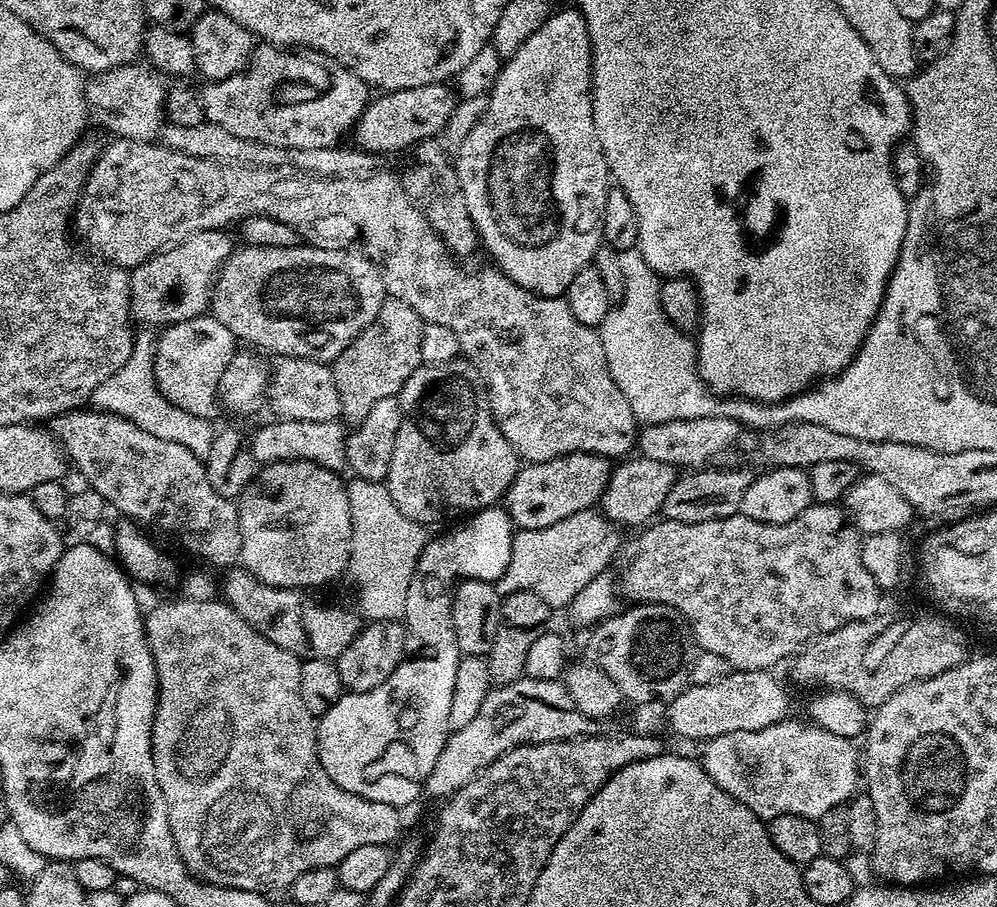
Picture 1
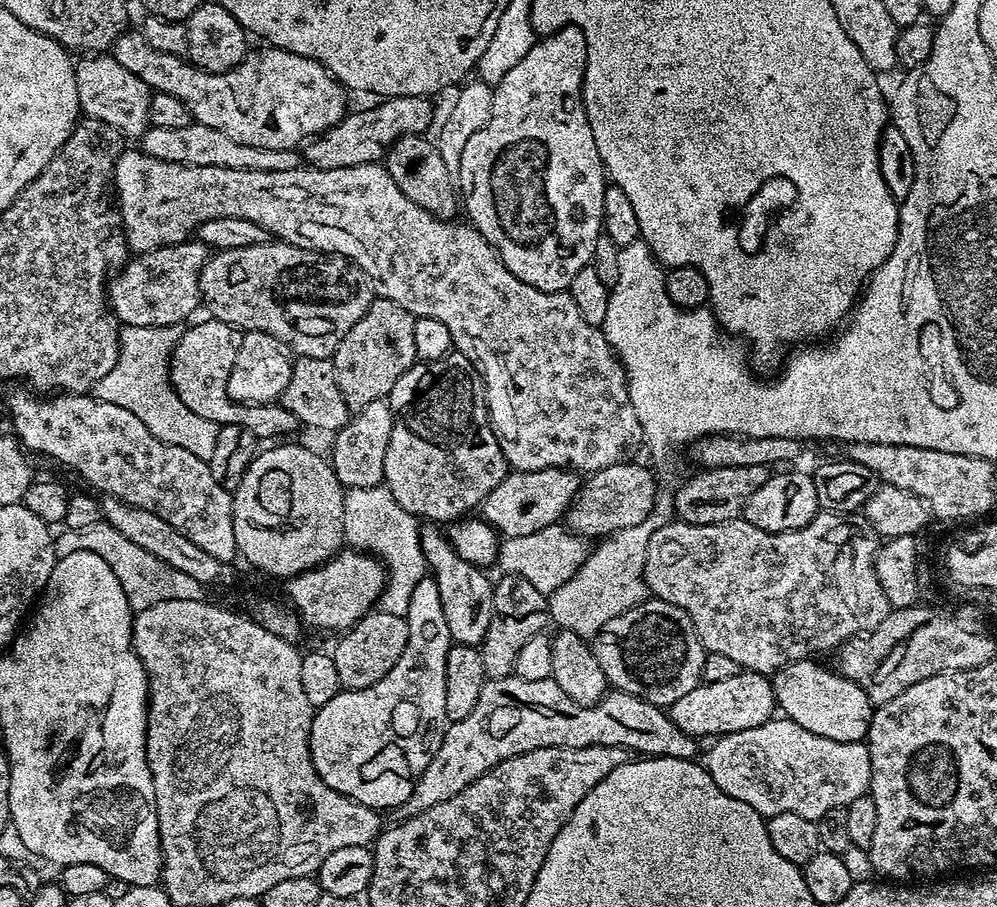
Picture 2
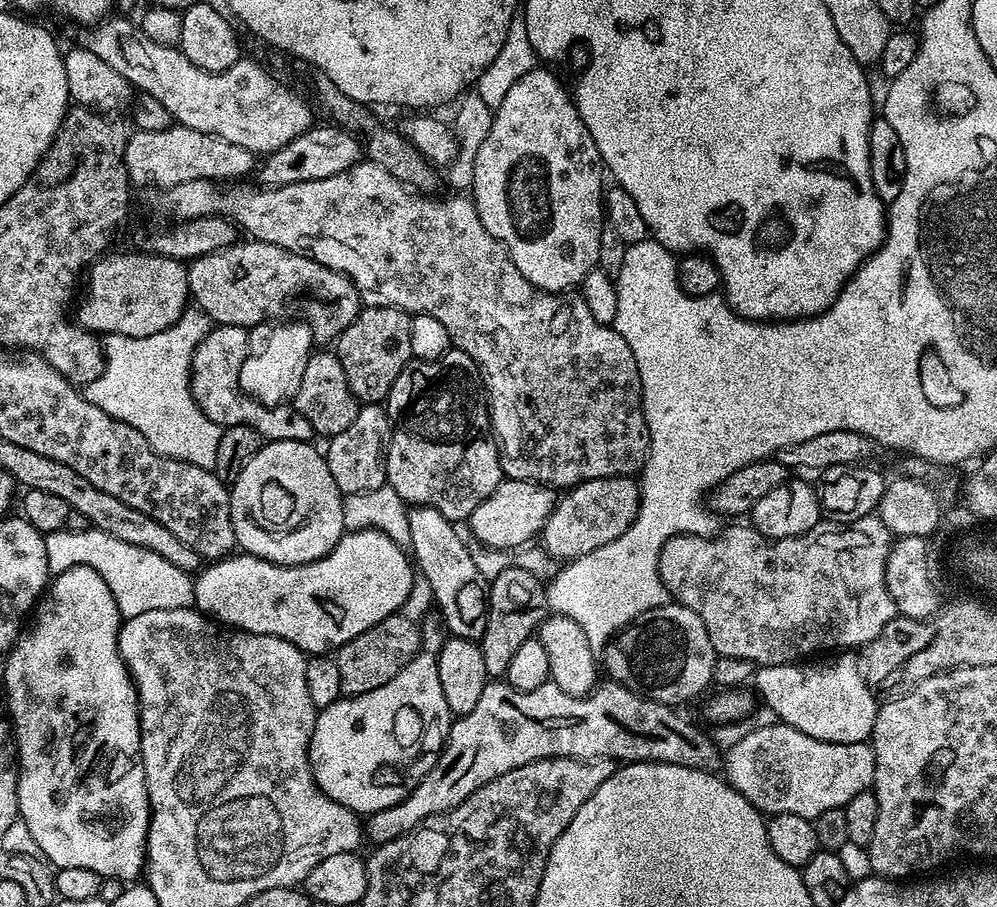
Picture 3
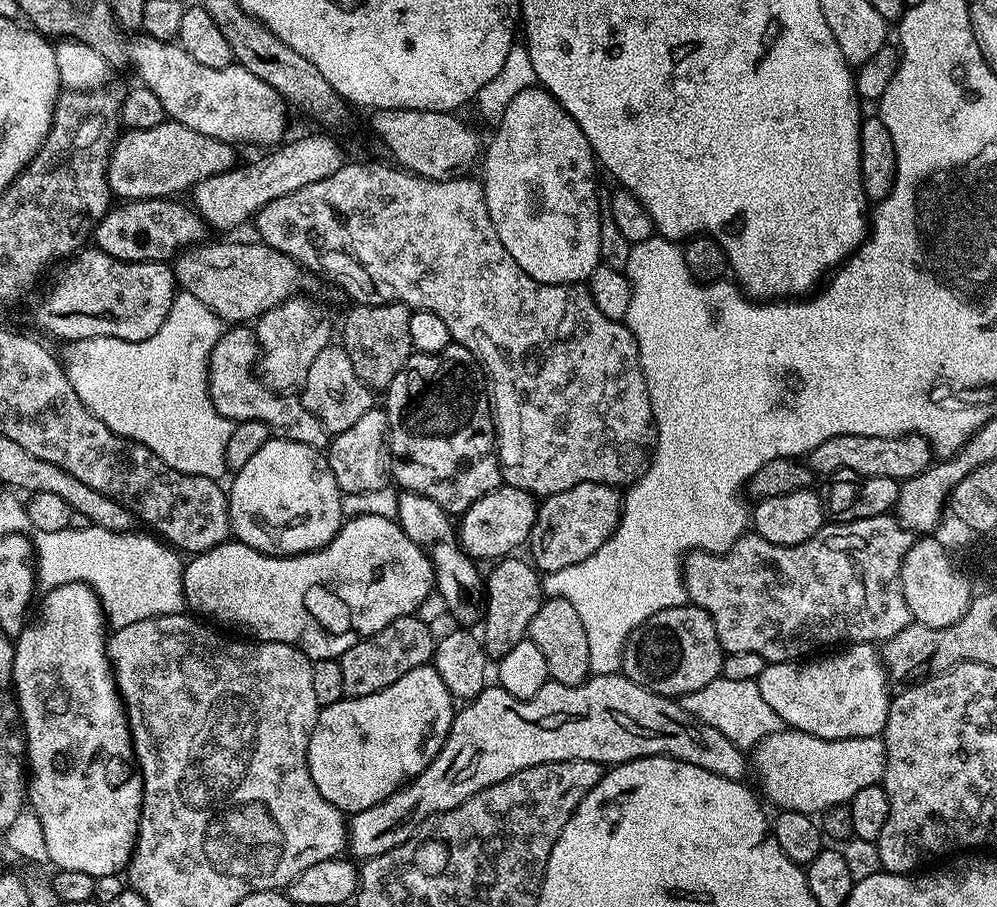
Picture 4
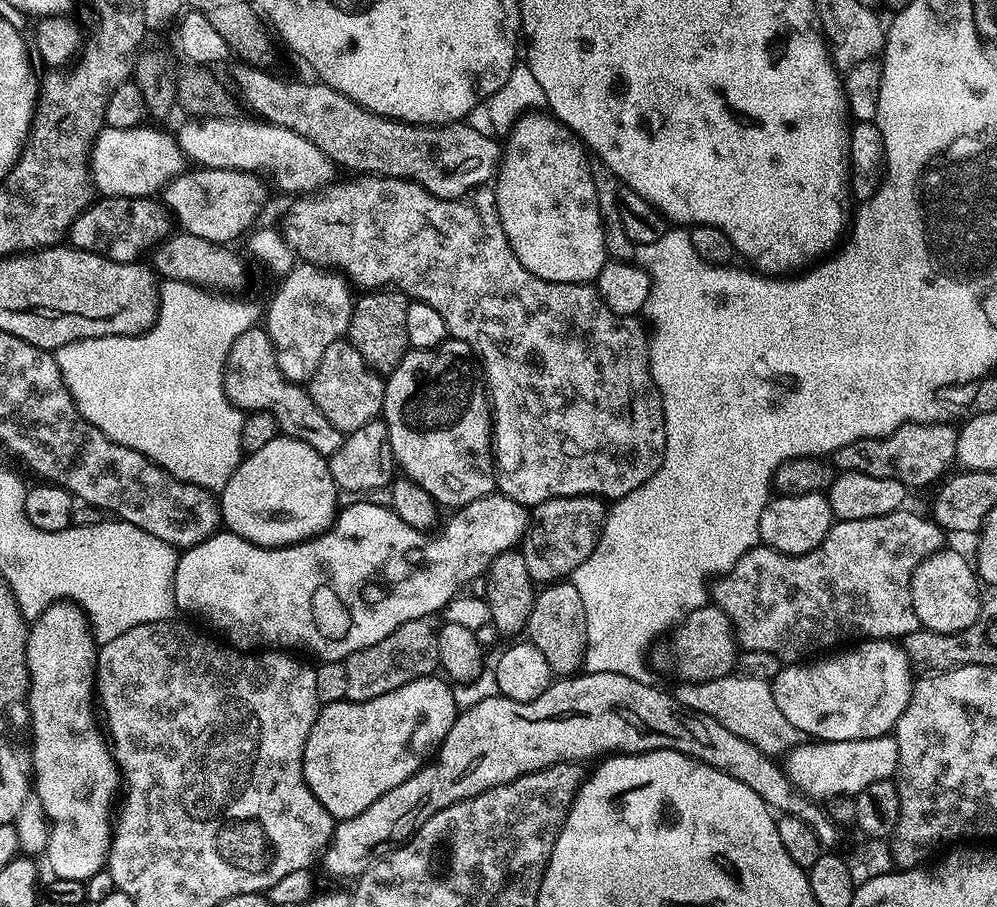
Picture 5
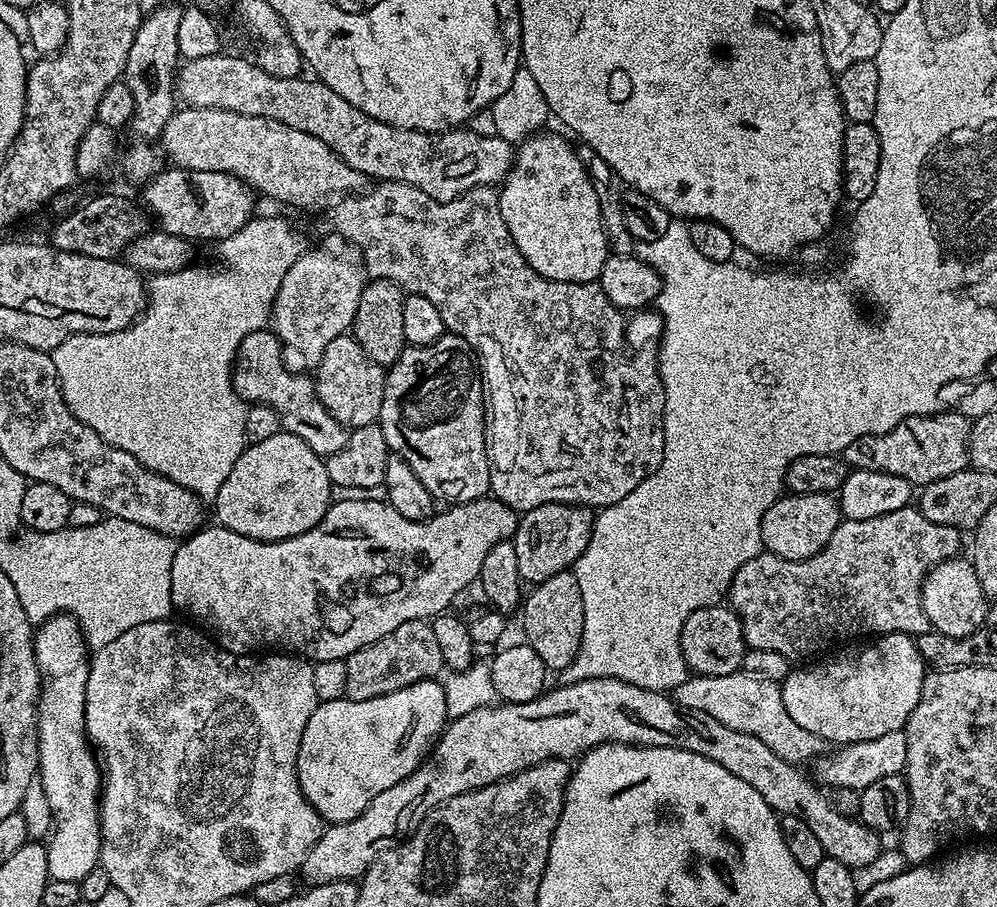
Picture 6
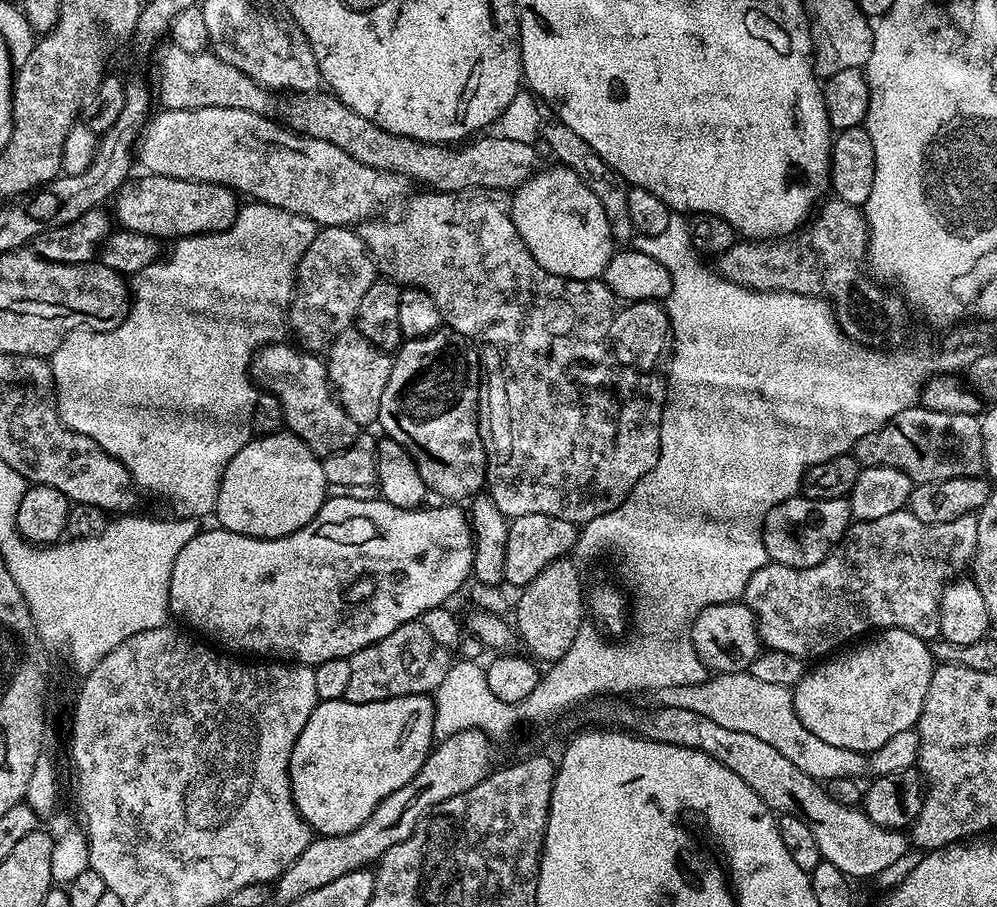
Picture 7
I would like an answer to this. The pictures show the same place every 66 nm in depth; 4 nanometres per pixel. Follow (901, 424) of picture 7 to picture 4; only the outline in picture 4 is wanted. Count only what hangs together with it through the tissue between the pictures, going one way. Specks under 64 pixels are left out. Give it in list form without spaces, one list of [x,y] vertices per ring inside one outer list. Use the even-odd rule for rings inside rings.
[[[842,434],[838,438],[826,438],[808,453],[806,464],[817,477],[833,476],[838,470],[854,470],[870,478],[894,478],[906,481],[927,472],[934,463],[934,449],[924,436],[867,436],[866,434]]]

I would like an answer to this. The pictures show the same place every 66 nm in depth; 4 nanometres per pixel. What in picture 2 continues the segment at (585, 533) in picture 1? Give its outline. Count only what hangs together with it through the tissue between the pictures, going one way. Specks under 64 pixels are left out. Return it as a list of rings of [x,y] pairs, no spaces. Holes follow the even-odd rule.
[[[562,526],[530,535],[511,536],[501,543],[496,566],[506,573],[506,576],[526,580],[540,593],[550,596],[572,580],[584,567],[590,555],[585,544],[587,543],[581,537],[568,532]]]

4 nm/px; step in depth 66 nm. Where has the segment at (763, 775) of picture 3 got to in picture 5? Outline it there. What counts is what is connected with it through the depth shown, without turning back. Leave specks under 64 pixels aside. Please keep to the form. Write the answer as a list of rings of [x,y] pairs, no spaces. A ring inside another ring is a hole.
[[[890,734],[874,739],[856,739],[836,743],[832,741],[802,742],[787,753],[785,760],[785,773],[793,787],[809,799],[822,802],[836,796],[856,795],[866,786],[870,786],[871,782],[893,777],[897,768],[898,748],[895,737]]]

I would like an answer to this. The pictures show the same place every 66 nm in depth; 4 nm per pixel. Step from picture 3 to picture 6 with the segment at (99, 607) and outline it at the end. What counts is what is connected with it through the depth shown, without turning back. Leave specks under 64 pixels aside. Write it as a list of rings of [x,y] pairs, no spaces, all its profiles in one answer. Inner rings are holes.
[[[57,612],[35,629],[34,654],[40,671],[40,703],[36,705],[36,728],[40,731],[38,782],[46,790],[54,813],[54,827],[46,844],[48,875],[62,882],[81,882],[100,863],[102,764],[86,731],[90,649],[79,622],[66,612]]]

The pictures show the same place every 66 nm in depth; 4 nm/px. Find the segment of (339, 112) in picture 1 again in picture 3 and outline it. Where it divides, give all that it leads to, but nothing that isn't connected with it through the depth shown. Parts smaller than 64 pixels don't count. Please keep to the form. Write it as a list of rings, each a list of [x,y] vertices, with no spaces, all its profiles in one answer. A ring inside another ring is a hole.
[[[115,16],[89,27],[82,40],[83,47],[98,54],[106,66],[118,70],[133,89],[158,98],[179,127],[226,138],[226,142],[257,154],[277,152],[313,127],[313,105],[308,105],[290,85],[283,84],[262,65],[241,58],[225,72],[203,72],[181,54],[179,47],[162,46],[141,34],[133,21],[131,24]]]

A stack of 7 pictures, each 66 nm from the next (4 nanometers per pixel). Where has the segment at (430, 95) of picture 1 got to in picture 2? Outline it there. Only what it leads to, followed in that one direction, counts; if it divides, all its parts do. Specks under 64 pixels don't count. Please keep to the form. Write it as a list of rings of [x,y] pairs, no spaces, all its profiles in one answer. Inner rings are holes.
[[[389,96],[365,112],[345,115],[329,132],[313,139],[303,149],[308,159],[305,161],[319,171],[383,161],[389,146],[396,140],[403,136],[423,136],[429,131],[427,128],[432,124],[432,103],[431,99],[422,96]]]

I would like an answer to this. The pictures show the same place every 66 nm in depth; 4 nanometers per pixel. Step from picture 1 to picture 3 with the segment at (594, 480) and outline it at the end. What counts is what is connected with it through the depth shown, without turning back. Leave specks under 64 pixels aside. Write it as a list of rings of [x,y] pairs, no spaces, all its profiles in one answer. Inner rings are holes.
[[[505,478],[494,490],[494,494],[490,494],[490,498],[483,500],[472,512],[472,532],[488,548],[523,549],[531,541],[528,540],[531,536],[539,537],[543,533],[546,518],[550,518],[557,499],[557,489],[549,485]]]

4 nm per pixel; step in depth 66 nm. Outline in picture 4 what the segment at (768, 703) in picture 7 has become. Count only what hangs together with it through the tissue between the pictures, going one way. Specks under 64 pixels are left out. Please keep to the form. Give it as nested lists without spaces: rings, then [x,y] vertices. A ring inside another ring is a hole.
[[[723,678],[702,686],[702,690],[694,690],[690,694],[679,697],[678,703],[684,707],[694,719],[704,726],[714,726],[718,734],[730,738],[734,746],[741,750],[751,750],[761,744],[768,735],[785,727],[782,718],[774,714],[774,710],[762,698],[762,690],[758,690],[755,680],[728,681]]]

